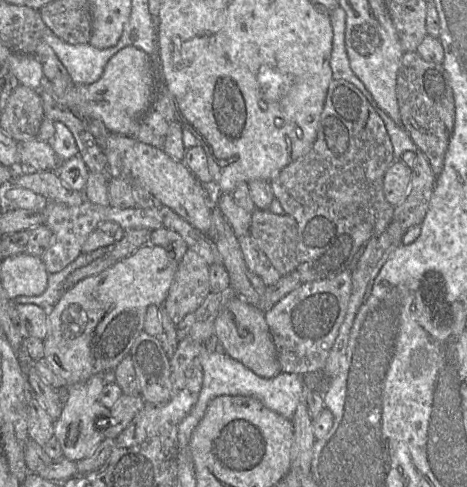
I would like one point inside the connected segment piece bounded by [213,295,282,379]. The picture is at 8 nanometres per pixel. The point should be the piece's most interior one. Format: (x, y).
(241, 328)

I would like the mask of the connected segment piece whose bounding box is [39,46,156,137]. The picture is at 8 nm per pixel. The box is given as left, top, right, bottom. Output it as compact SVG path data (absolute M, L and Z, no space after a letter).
M127 46L116 53L107 63L100 79L90 85L74 83L71 88L56 89L46 80L39 92L48 91L60 104L82 119L100 120L111 132L135 137L142 116L149 109L156 86L153 58L135 46Z

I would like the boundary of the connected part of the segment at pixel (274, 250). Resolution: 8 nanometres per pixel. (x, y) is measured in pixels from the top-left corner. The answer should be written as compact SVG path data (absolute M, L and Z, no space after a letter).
M256 209L249 234L282 276L295 271L297 222L292 216Z

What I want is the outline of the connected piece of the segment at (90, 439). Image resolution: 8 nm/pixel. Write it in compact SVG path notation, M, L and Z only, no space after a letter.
M94 375L88 380L67 386L67 395L60 417L54 422L54 437L57 439L65 459L78 462L92 455L96 447L105 439L97 422L109 417L110 410L100 403L100 395L105 386L102 375Z

